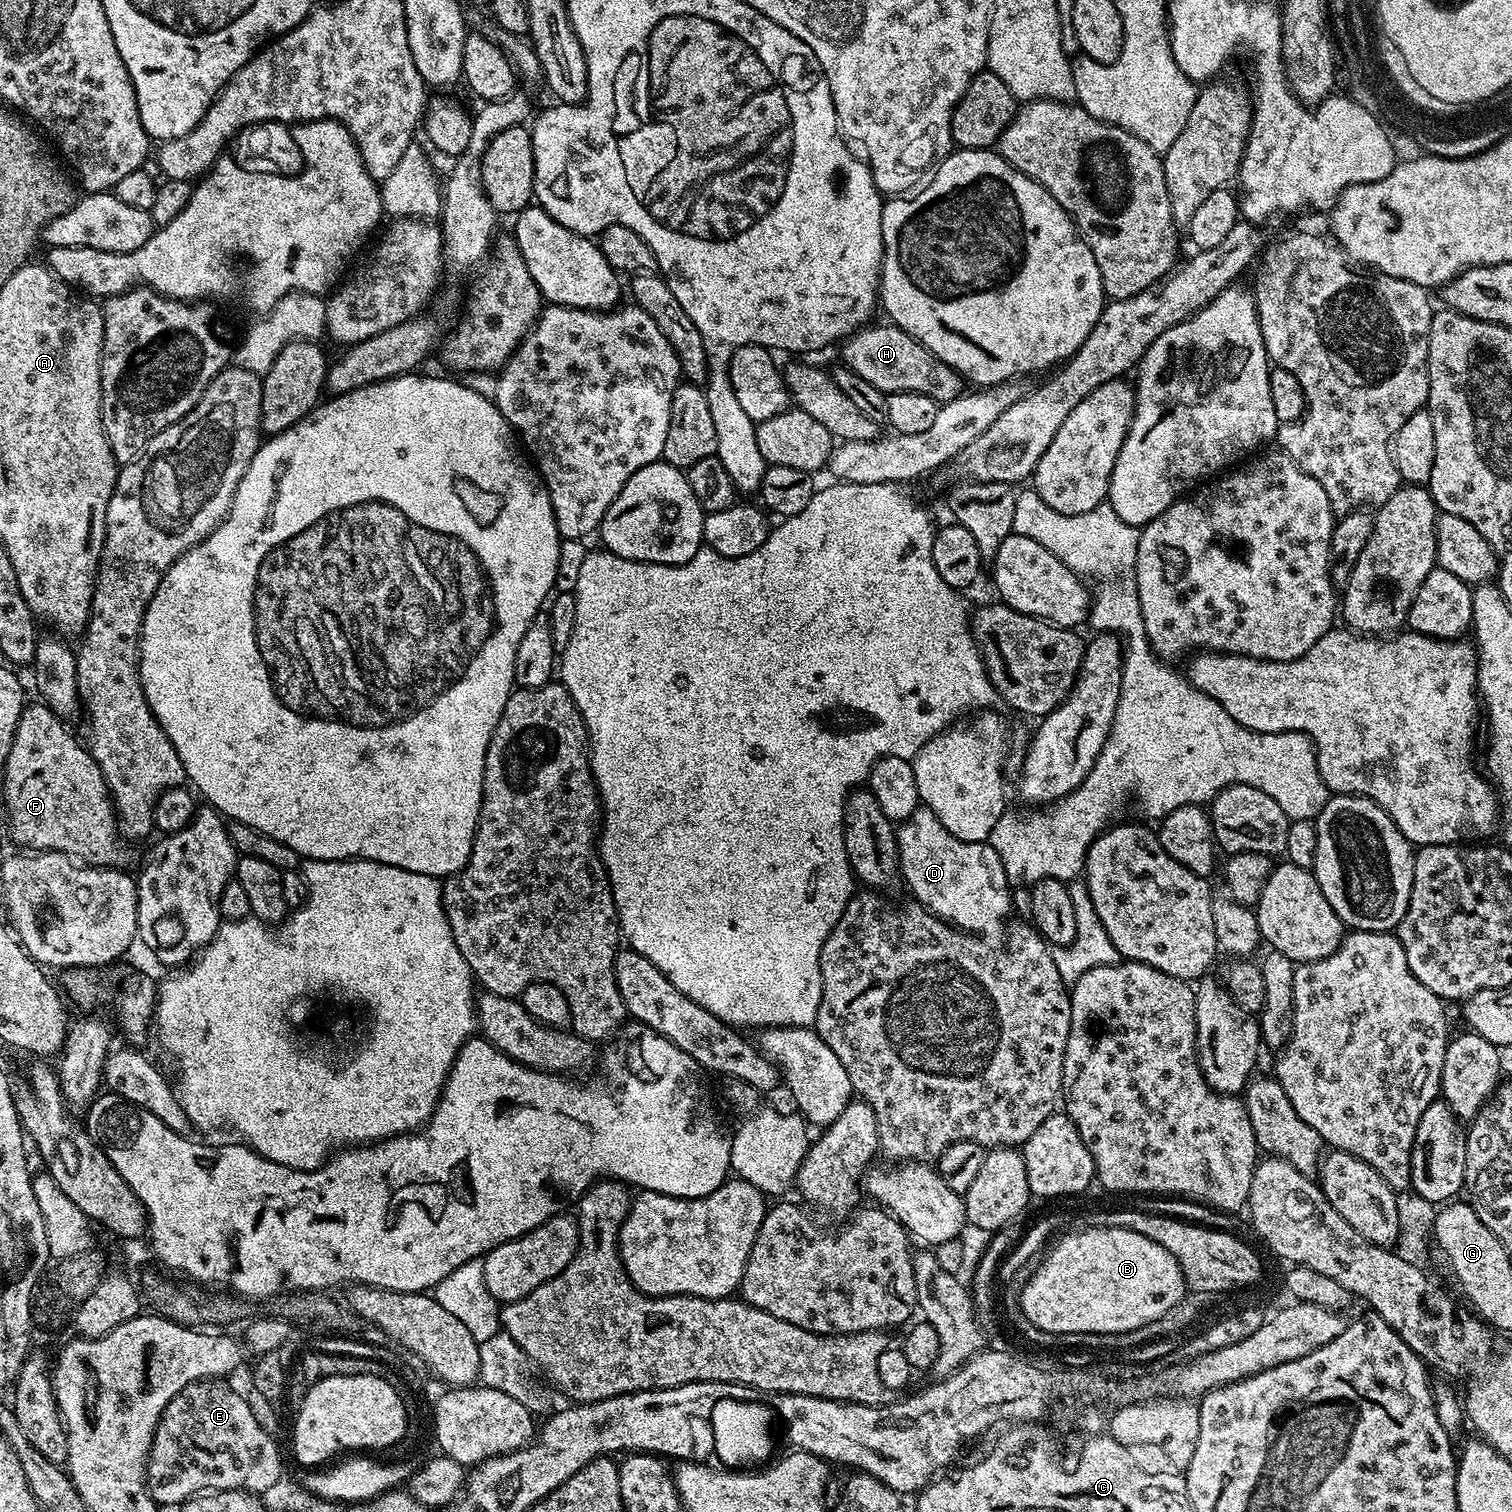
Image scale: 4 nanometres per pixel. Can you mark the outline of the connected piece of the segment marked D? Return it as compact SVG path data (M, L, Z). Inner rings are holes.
M923 806L916 808L910 818L899 821L896 828L896 849L900 859L900 875L903 883L908 883L908 888L913 892L915 903L927 908L940 920L944 920L953 928L960 929L981 938L993 938L992 936L1003 937L1006 932L1004 919L1012 908L1012 896L1008 875L1002 866L1002 858L992 848L992 845L985 842L962 842L962 838L954 838L929 808Z

